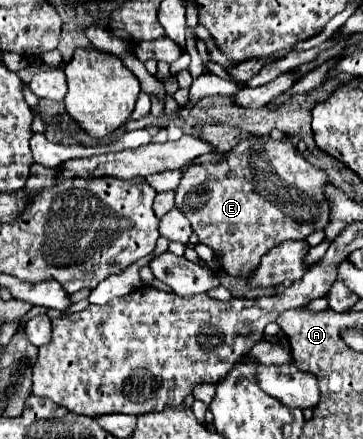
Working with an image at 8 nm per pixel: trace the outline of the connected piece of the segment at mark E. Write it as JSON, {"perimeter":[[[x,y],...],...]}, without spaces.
{"perimeter":[[[284,136],[280,142],[274,142],[274,140],[268,140],[268,138],[248,138],[248,140],[242,140],[238,146],[234,146],[228,154],[228,158],[224,162],[218,162],[218,164],[192,164],[184,176],[182,176],[182,182],[180,186],[176,188],[176,208],[190,220],[192,224],[192,230],[198,234],[200,242],[210,246],[212,250],[216,250],[220,256],[222,256],[222,270],[226,270],[228,274],[232,276],[248,276],[258,264],[260,264],[260,256],[266,254],[272,246],[284,242],[284,240],[302,240],[306,238],[310,232],[314,230],[324,230],[324,226],[328,224],[328,216],[330,216],[330,210],[328,210],[328,202],[322,194],[322,184],[328,182],[328,176],[324,170],[312,166],[310,162],[306,162],[298,152],[296,152],[296,146],[292,144],[290,136]]]}

